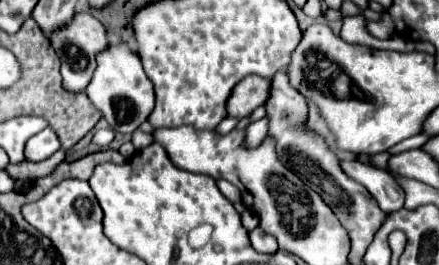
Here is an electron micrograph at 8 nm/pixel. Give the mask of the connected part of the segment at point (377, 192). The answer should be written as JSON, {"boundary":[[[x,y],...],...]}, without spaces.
{"boundary":[[[341,160],[339,164],[341,164],[341,170],[351,180],[357,180],[359,184],[363,184],[369,190],[369,194],[377,200],[377,204],[383,212],[397,212],[403,208],[405,192],[391,178],[389,172],[373,168],[373,166],[365,166],[357,160]]]}

